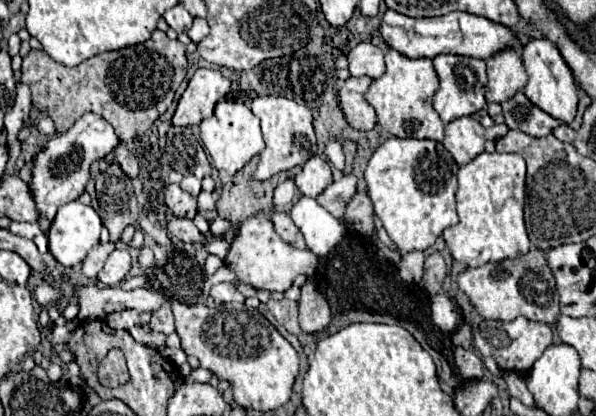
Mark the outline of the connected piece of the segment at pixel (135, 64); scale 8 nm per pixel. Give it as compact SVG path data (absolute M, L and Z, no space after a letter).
M160 30L148 42L92 56L74 68L52 60L46 52L32 50L22 62L20 80L30 86L32 104L54 120L58 132L68 130L84 112L94 112L114 126L122 142L132 142L150 130L172 104L180 82L186 78L184 50L182 42L170 40Z

